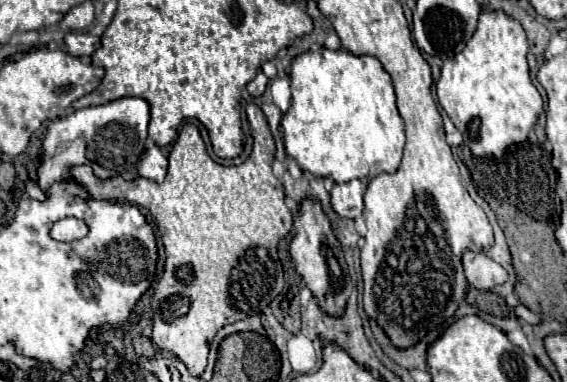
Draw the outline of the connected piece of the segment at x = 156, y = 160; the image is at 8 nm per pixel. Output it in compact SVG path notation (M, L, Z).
M151 145L143 153L137 169L139 169L141 177L151 179L155 183L161 183L165 179L165 173L167 173L167 157L161 153L161 149L157 145Z

